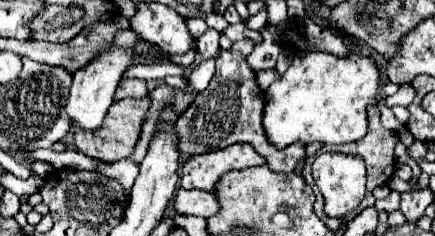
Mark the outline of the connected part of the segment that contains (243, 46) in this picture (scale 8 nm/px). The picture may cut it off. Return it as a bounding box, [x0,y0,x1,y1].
[176,39,306,173]

